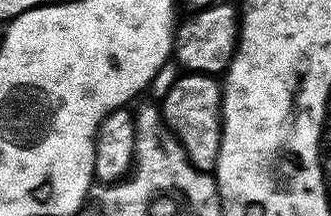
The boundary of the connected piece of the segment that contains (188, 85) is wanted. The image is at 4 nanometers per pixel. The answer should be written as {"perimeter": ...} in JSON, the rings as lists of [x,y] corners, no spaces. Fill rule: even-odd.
{"perimeter":[[[184,72],[170,84],[169,91],[159,99],[158,105],[160,113],[164,116],[164,123],[170,127],[172,134],[182,144],[182,148],[186,152],[186,156],[190,160],[190,164],[194,164],[194,168],[215,171],[216,161],[218,160],[218,152],[222,144],[222,128],[224,127],[224,119],[220,105],[224,99],[224,91],[222,82],[215,74],[193,74]]]}

